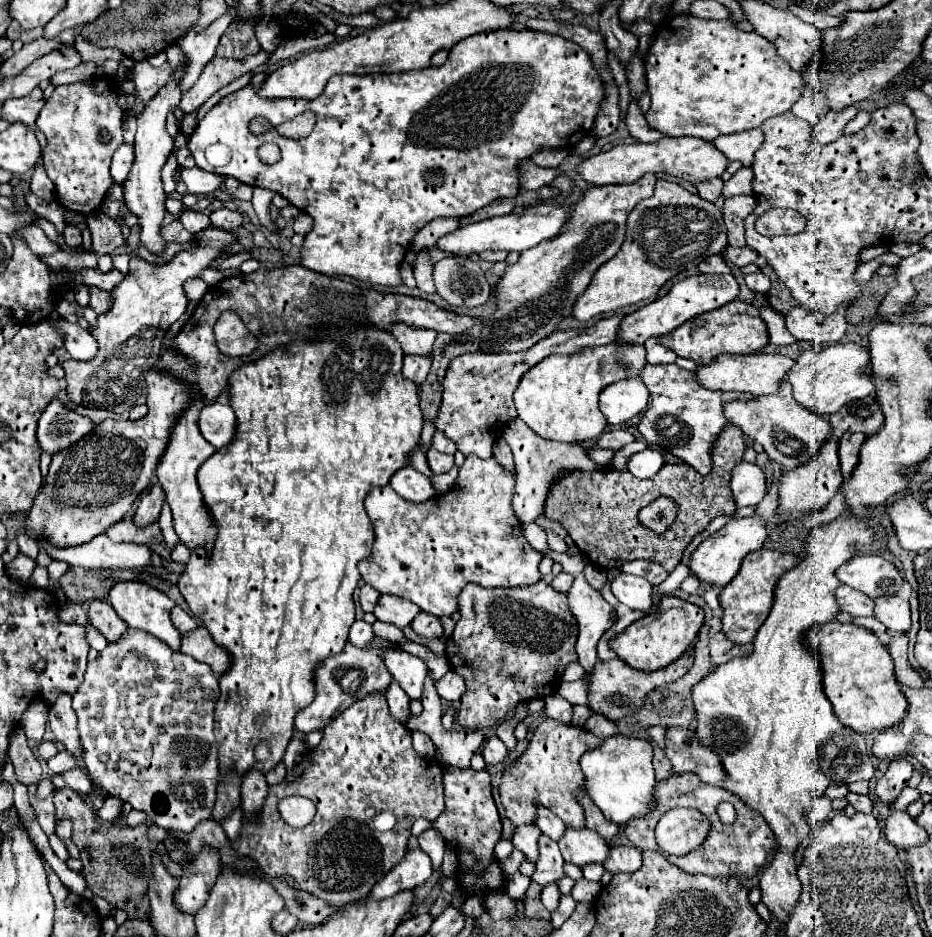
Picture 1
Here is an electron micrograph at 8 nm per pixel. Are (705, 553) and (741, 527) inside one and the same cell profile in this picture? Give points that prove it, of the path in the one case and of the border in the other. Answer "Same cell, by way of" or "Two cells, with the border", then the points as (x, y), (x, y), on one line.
Same cell, by way of (710, 550)

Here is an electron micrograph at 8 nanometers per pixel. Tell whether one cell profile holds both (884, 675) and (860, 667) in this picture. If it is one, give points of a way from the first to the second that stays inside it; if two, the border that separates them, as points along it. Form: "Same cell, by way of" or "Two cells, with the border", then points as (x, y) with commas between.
Same cell, by way of (869, 675)

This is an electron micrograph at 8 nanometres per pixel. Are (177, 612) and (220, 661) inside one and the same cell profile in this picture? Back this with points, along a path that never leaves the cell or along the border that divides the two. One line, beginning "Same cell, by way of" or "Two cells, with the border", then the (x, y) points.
Two cells, with the border (181, 635), (190, 633), (192, 630), (197, 629), (198, 624)

